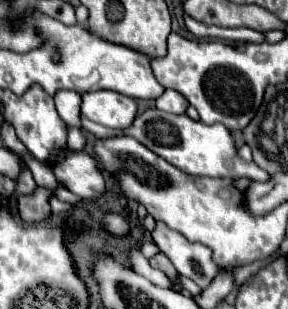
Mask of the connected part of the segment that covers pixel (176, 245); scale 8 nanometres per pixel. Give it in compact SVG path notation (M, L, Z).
M156 223L152 231L154 243L172 261L180 275L192 279L200 289L206 289L218 275L220 267L212 261L212 249L202 243L192 243L180 233L174 233L164 223Z

